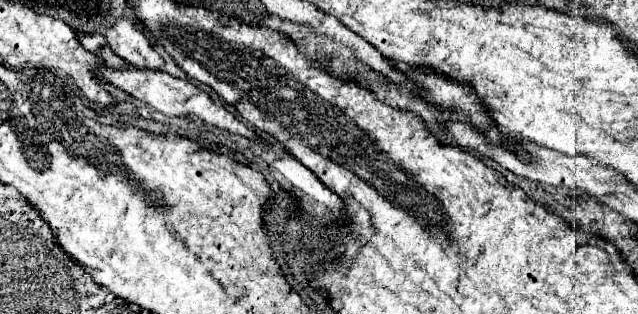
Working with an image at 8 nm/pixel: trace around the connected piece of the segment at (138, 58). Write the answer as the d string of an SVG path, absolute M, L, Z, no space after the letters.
M118 18L114 26L106 28L102 34L108 40L112 52L122 60L130 62L136 68L160 70L162 66L160 54L152 48L150 40L146 40L142 30L138 30L130 20Z

